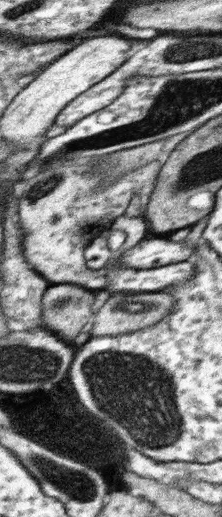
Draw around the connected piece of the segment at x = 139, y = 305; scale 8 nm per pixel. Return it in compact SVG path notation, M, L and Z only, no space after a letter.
M163 291L113 294L99 310L93 313L93 329L90 333L93 337L120 335L156 325L165 318L165 315L171 313L173 303L175 298L169 292Z

